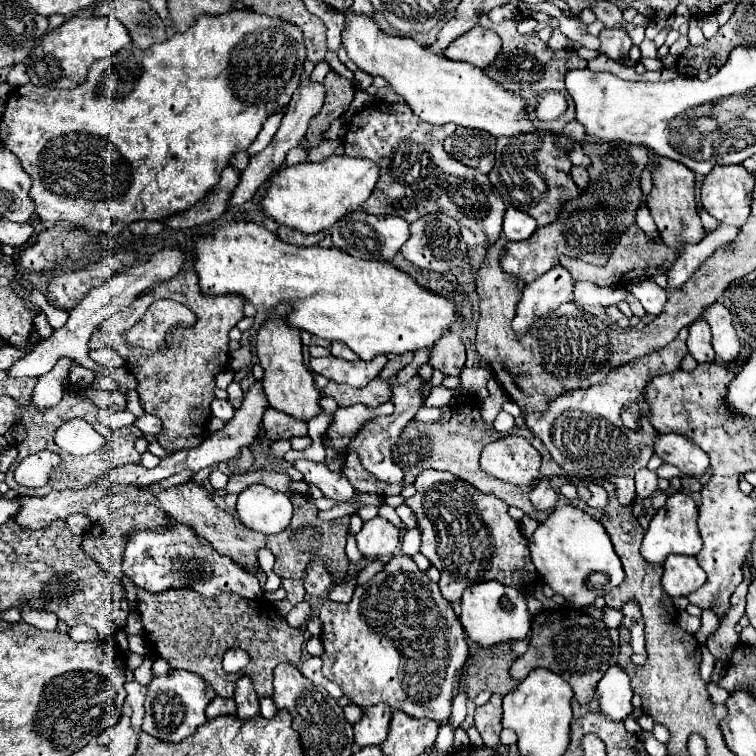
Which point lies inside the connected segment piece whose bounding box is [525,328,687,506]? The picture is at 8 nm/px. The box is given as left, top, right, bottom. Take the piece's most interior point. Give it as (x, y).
(583, 432)

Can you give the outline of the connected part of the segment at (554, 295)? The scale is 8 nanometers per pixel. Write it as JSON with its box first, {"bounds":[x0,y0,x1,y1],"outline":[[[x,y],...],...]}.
{"bounds":[513,266,573,336],"outline":[[[555,266],[543,276],[529,282],[517,304],[517,316],[513,318],[513,330],[517,336],[529,332],[529,328],[545,318],[559,304],[569,302],[573,294],[573,278],[563,266]]]}

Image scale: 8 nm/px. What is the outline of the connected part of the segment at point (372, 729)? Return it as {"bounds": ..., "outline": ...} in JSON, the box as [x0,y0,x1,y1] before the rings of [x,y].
{"bounds":[353,704,391,748],"outline":[[[375,704],[371,708],[365,708],[363,718],[357,724],[353,724],[355,744],[361,748],[381,744],[389,732],[389,720],[391,708],[387,704]]]}

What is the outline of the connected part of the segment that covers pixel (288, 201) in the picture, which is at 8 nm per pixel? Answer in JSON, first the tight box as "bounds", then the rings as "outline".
{"bounds":[259,156,379,234],"outline":[[[329,156],[323,162],[303,162],[281,168],[271,176],[265,196],[259,200],[261,214],[275,220],[277,224],[295,228],[305,234],[321,232],[331,228],[341,216],[361,208],[371,196],[379,178],[379,168],[365,158]]]}

